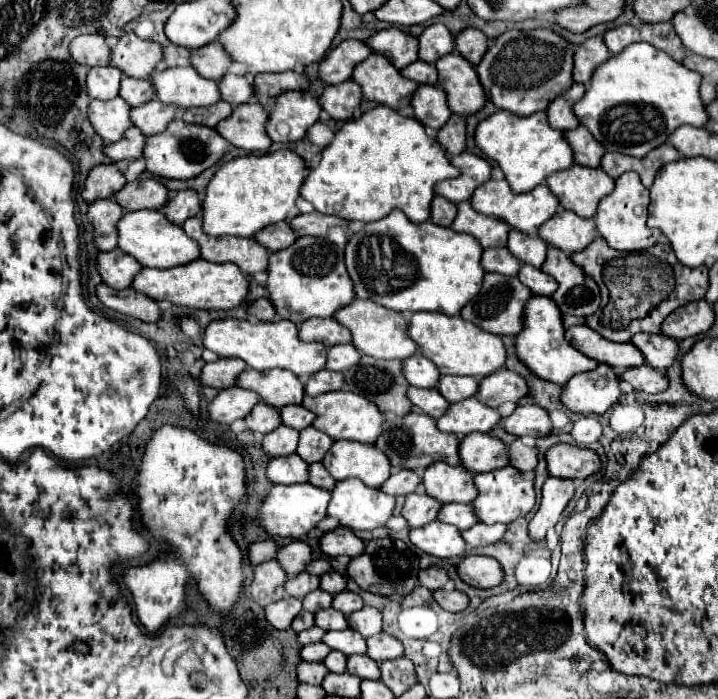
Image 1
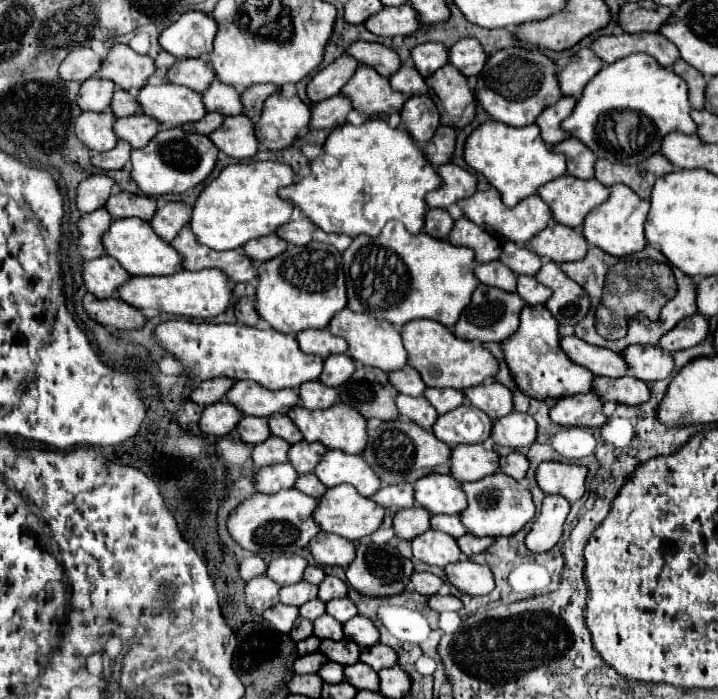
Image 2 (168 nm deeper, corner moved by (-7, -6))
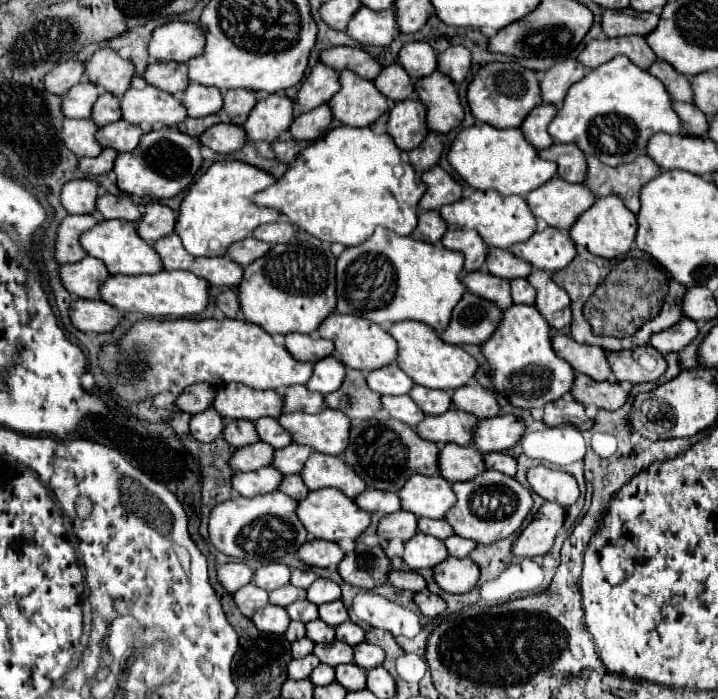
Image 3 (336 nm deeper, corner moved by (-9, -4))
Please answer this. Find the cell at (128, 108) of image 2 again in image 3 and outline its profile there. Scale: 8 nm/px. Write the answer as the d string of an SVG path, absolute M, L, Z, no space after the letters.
M110 92L100 94L98 100L94 102L94 110L92 110L90 118L98 126L106 126L110 122L120 120L120 100L116 96L112 96Z

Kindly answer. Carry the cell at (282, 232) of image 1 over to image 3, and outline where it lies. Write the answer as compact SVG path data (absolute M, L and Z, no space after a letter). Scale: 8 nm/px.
M246 238L242 242L234 242L234 246L230 246L228 256L238 262L238 266L246 268L250 262L262 258L262 254L266 254L266 250L270 250L270 244L260 242L256 238Z

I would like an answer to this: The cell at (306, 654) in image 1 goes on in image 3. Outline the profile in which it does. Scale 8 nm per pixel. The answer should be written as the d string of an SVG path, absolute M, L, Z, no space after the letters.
M314 654L306 656L306 658L298 658L298 660L290 660L290 666L288 666L288 678L292 680L302 680L302 678L308 678L310 672L318 666L318 658L314 658Z

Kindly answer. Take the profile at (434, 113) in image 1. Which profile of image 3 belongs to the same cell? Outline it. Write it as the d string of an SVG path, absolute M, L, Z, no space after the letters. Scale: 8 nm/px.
M416 98L396 102L394 108L390 110L386 132L394 138L396 146L402 152L410 152L418 148L420 142L426 138L428 128L424 116L426 116L426 108Z

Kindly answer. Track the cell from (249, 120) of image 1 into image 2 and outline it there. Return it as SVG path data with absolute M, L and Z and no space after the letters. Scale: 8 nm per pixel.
M228 116L224 124L210 134L210 140L218 150L226 152L232 158L252 158L258 152L258 140L254 132L254 122L248 116Z

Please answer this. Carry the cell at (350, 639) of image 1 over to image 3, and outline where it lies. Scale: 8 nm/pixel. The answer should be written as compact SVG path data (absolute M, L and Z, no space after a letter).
M330 642L330 644L316 644L314 646L314 656L328 666L338 666L338 664L348 664L354 658L352 646L344 644L344 642Z

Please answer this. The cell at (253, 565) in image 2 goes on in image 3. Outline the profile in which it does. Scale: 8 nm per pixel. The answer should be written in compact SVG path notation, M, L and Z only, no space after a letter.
M230 562L218 568L218 582L226 590L226 594L234 594L236 590L252 582L252 576L254 572L242 562Z

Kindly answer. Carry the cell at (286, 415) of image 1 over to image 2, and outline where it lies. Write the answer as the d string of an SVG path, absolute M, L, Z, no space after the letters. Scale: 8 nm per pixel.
M286 414L270 416L268 418L268 426L270 426L270 432L274 436L280 436L280 438L288 440L290 444L296 444L296 442L300 442L304 438L304 436L300 436L300 430L292 424L292 420Z

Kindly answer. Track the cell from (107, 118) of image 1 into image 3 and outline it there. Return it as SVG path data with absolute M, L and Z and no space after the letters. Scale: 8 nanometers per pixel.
M86 118L86 120L64 120L62 126L64 126L62 128L62 142L78 158L96 156L102 152L100 144L96 142L98 126L90 118Z

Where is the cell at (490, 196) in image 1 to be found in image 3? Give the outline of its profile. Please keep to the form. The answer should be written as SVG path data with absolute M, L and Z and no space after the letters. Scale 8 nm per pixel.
M496 190L490 192L474 192L470 198L462 198L454 204L446 204L440 208L440 216L448 224L448 228L458 230L476 230L488 246L494 248L510 248L512 244L524 242L536 232L536 218L530 212L526 200L522 196L502 196Z

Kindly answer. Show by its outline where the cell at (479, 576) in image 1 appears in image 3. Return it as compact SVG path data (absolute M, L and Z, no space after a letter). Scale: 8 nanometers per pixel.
M446 558L434 566L436 584L450 594L470 592L478 582L480 570L472 558Z

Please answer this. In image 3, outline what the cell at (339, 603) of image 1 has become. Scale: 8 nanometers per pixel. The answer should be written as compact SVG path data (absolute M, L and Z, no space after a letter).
M342 600L322 604L318 612L320 612L320 618L322 618L328 626L338 626L338 624L342 624L342 622L348 620L348 612L346 612L346 606L342 604Z

